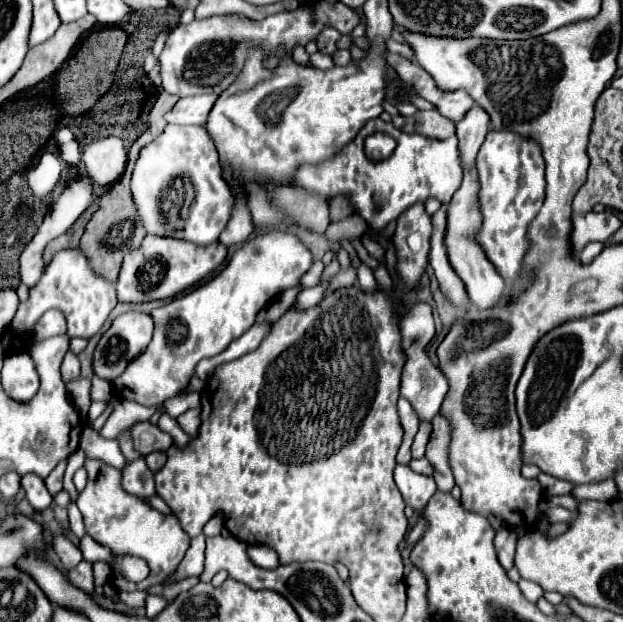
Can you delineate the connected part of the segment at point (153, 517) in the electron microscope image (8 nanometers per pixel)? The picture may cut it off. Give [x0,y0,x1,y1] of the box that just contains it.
[77,460,189,592]

